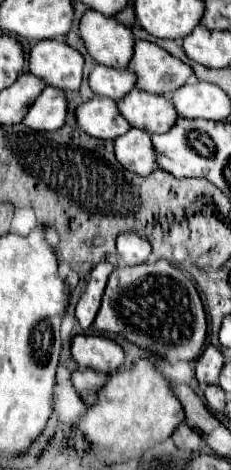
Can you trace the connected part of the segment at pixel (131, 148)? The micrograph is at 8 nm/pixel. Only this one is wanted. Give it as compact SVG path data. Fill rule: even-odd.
M131 127L115 139L115 155L125 169L139 175L149 175L155 169L155 145L151 143L151 135L139 131L139 127Z

